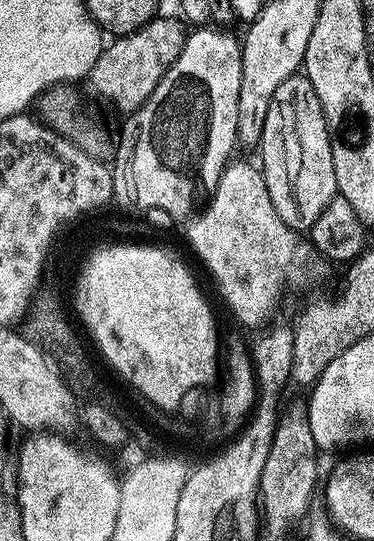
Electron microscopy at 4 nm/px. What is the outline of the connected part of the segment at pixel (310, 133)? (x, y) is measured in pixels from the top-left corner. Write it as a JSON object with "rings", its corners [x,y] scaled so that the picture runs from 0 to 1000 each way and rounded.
{"rings":[[[813,137],[767,144],[767,152],[735,165],[735,181],[725,181],[725,196],[714,203],[714,226],[703,226],[695,281],[693,309],[746,403],[757,403],[786,429],[824,431],[874,373],[904,360],[904,351],[864,196],[853,189],[853,174],[842,174],[842,159],[832,159]]]}

